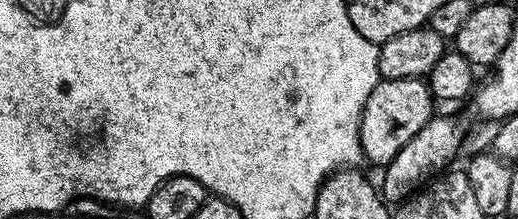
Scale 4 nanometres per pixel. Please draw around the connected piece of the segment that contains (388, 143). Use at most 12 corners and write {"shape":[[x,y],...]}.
{"shape":[[424,79],[378,80],[364,159],[388,166],[434,119]]}

